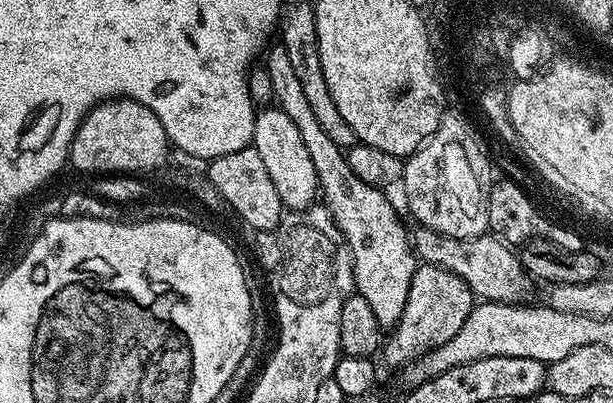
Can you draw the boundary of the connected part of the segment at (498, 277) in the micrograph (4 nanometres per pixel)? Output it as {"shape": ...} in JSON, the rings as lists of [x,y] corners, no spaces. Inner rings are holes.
{"shape":[[[419,226],[413,234],[413,249],[426,265],[440,266],[465,280],[476,299],[488,302],[522,303],[527,294],[529,275],[519,262],[518,253],[500,237],[488,232],[475,238],[450,238]]]}

